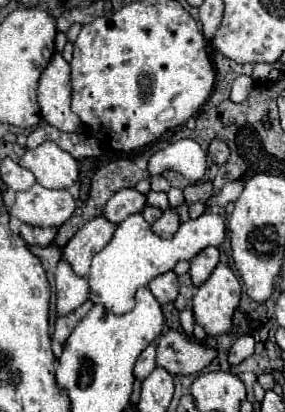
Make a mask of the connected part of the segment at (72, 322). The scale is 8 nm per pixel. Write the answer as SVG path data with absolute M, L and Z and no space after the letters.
M86 300L82 306L78 306L76 310L72 310L70 314L58 316L58 318L56 318L56 330L54 330L54 336L64 344L66 338L68 338L68 334L72 332L72 328L86 316L86 312L88 312L92 306L94 306L94 302L92 302L92 300Z

